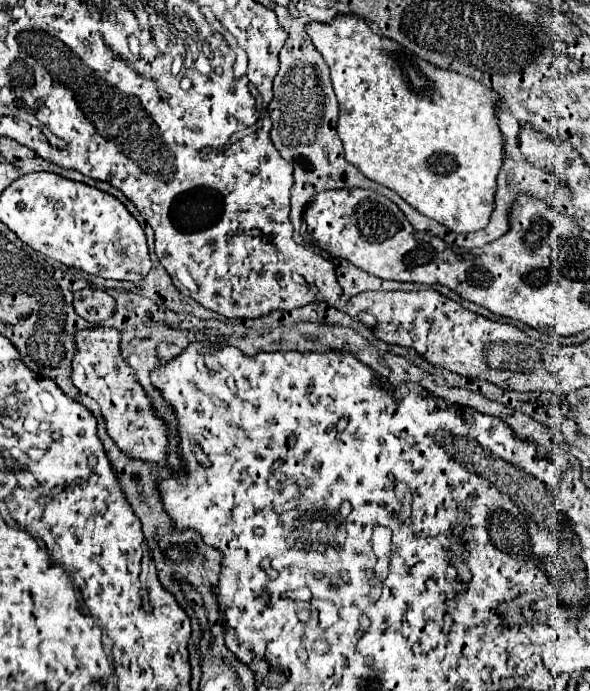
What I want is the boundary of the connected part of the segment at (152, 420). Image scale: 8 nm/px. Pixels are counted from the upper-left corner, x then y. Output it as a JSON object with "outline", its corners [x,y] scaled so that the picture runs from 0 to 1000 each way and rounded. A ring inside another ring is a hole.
{"outline":[[[156,472],[129,478],[129,512],[122,518],[122,553],[139,567],[169,585],[186,634],[217,660],[258,666],[278,677],[281,663],[281,614],[261,602],[251,573],[234,556],[227,535],[203,515],[203,483],[197,475]]]}

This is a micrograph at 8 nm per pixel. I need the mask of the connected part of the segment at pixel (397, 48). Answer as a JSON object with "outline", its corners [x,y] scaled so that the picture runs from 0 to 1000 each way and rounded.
{"outline":[[[576,20],[559,35],[525,32],[519,43],[559,98],[576,162],[597,165],[617,182],[631,182],[631,188],[576,188],[586,232],[620,258],[668,275],[708,307],[766,336],[817,333],[837,307],[841,255],[854,229],[854,200],[841,174],[851,156],[844,136],[793,110],[736,98],[668,58],[634,49],[614,26]]]}

